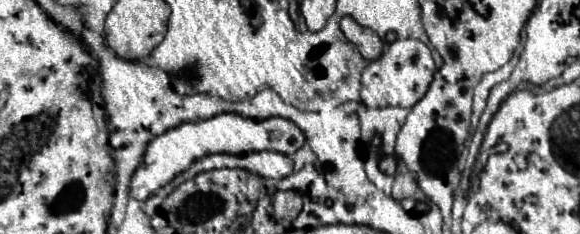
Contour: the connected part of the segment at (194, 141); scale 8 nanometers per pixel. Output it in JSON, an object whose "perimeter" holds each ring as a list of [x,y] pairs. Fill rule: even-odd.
{"perimeter":[[[235,112],[217,114],[207,120],[197,122],[183,122],[177,128],[167,130],[165,134],[153,138],[145,150],[141,166],[135,170],[131,178],[131,196],[137,200],[147,200],[155,190],[169,184],[177,174],[187,170],[197,158],[207,154],[245,154],[245,152],[261,152],[261,150],[275,150],[281,154],[295,154],[305,144],[305,134],[297,124],[285,118],[245,118]],[[271,132],[279,132],[279,140],[271,140]]]}

